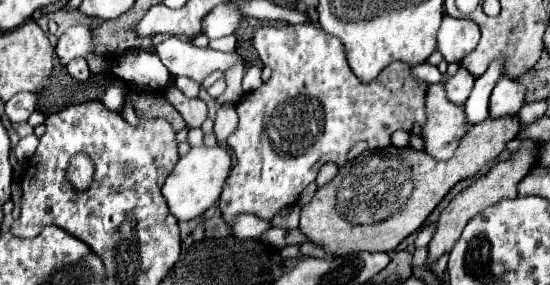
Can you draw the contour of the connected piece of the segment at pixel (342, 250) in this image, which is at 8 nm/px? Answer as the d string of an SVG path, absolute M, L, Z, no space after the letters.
M502 116L502 118L486 118L480 124L474 124L464 140L460 142L456 154L450 160L432 160L426 152L416 152L412 148L400 148L400 156L404 156L406 164L410 166L412 176L412 196L400 200L400 212L396 216L388 216L388 220L380 220L380 224L348 224L344 216L340 216L340 208L336 208L336 184L340 180L332 180L328 186L320 188L312 202L302 206L300 210L300 230L312 240L324 246L328 254L334 256L346 256L352 252L390 252L399 243L416 232L422 222L428 218L428 214L436 208L436 204L446 196L446 192L460 180L476 176L482 168L486 168L490 162L496 160L496 156L506 148L506 144L516 138L522 124L516 120L516 116Z

